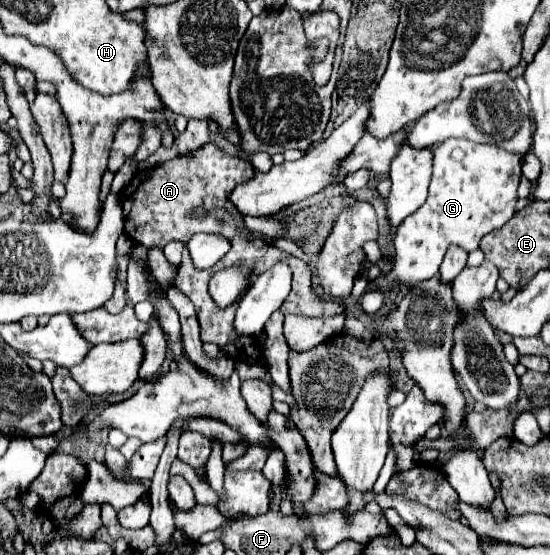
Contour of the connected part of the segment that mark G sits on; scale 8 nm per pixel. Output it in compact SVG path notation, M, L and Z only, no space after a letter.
M450 138L442 144L432 146L434 150L434 174L430 182L430 194L424 206L420 206L416 212L404 218L404 222L398 226L394 244L396 244L396 258L394 268L388 274L380 274L378 278L370 280L374 290L386 292L394 288L416 288L420 282L432 278L438 274L438 268L442 264L442 258L446 254L446 248L450 245L462 247L467 252L478 248L478 242L484 234L502 228L510 218L516 214L516 202L518 198L518 182L522 176L522 160L520 156L514 156L494 144L476 144L464 138Z

